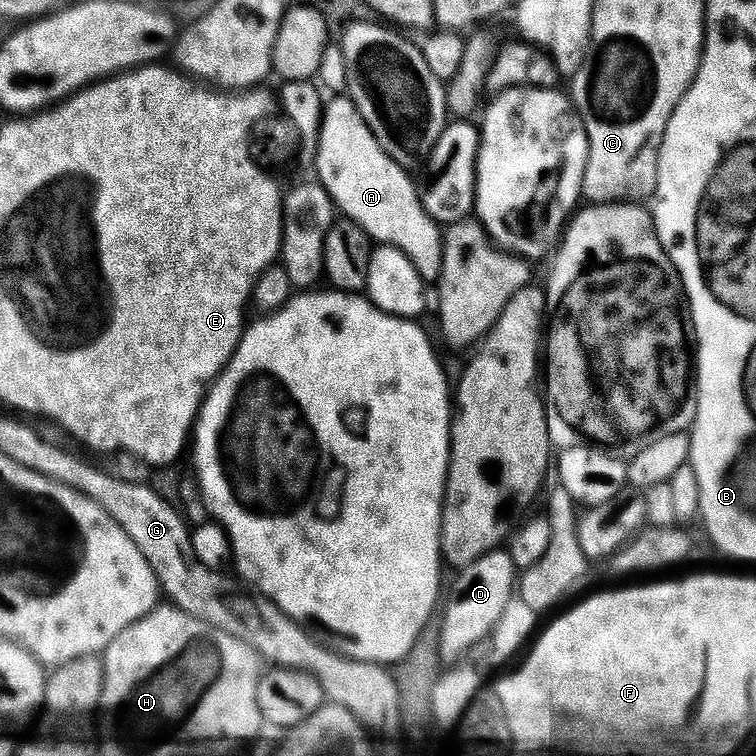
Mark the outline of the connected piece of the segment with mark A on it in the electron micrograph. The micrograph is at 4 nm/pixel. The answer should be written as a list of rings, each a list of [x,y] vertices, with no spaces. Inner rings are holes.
[[[340,94],[332,101],[325,103],[322,108],[322,119],[319,128],[319,140],[317,142],[317,154],[314,163],[318,183],[328,191],[328,197],[333,205],[340,208],[347,219],[352,220],[373,241],[384,246],[391,246],[402,250],[406,258],[416,268],[421,280],[425,282],[435,281],[440,275],[440,254],[442,251],[441,225],[428,216],[421,200],[421,193],[412,185],[412,180],[407,171],[394,162],[382,150],[382,146],[374,138],[372,131],[366,126],[366,122],[358,114],[358,110],[348,99],[347,95]]]

